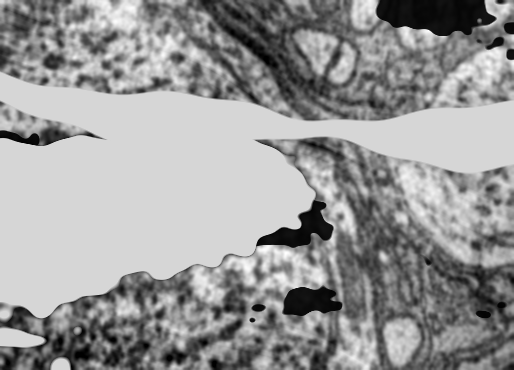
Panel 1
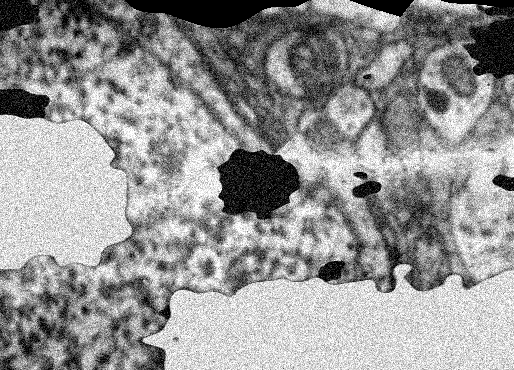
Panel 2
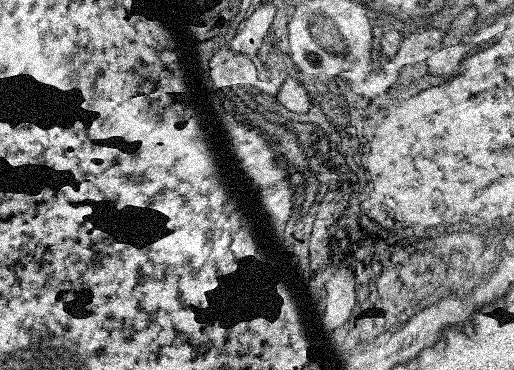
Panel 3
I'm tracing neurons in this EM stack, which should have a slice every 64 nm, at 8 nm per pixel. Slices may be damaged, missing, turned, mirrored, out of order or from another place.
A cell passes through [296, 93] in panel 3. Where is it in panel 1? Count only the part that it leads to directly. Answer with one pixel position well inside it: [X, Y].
[341, 71]

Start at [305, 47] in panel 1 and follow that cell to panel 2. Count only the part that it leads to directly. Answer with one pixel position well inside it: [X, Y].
[350, 109]

